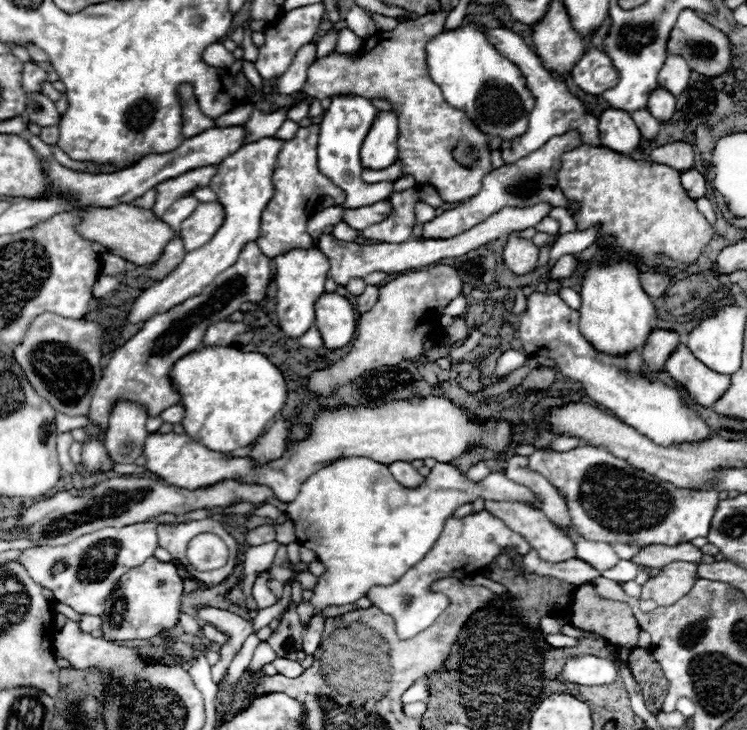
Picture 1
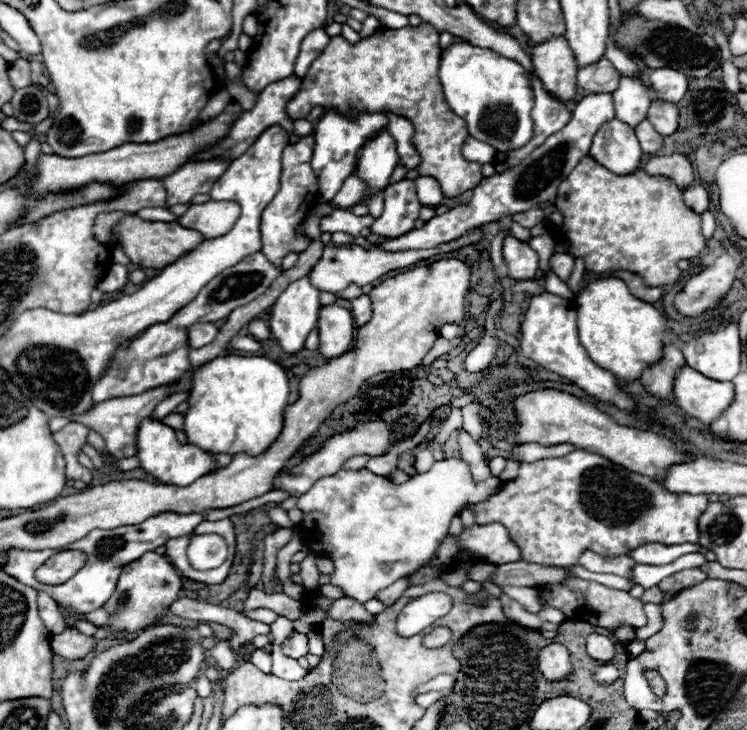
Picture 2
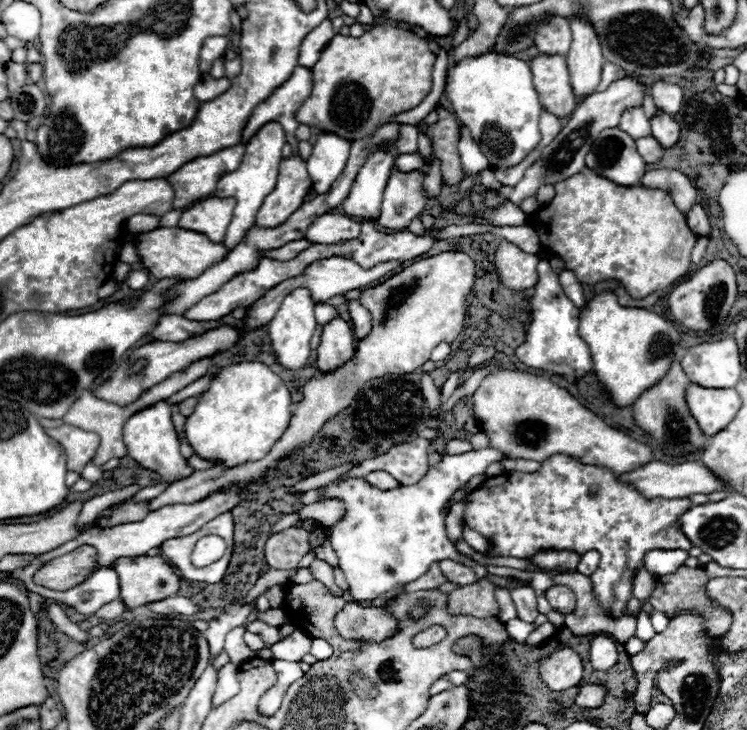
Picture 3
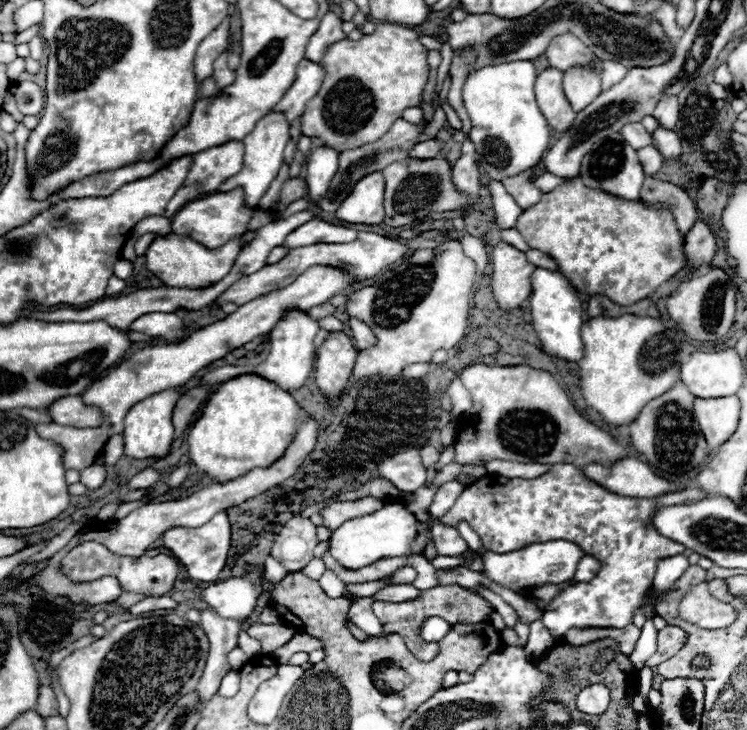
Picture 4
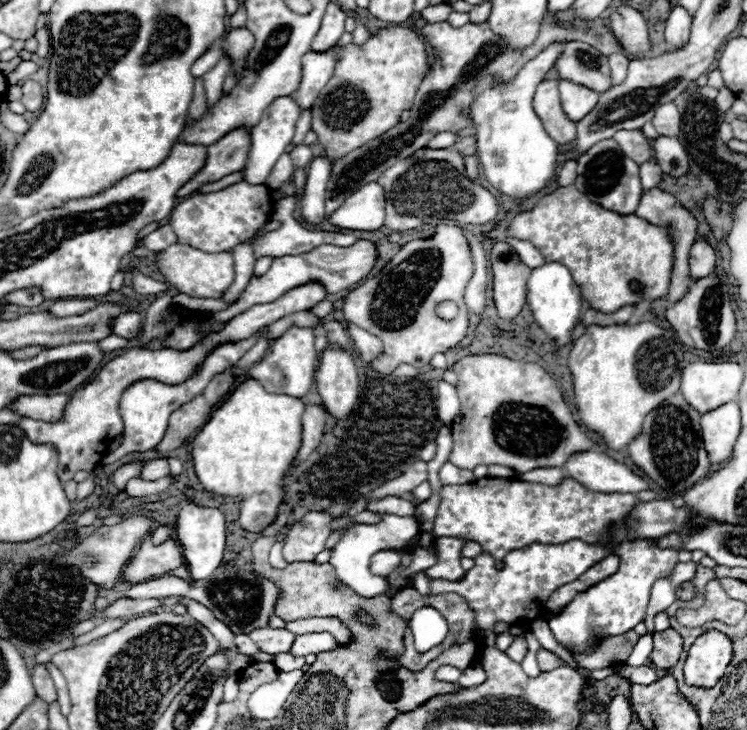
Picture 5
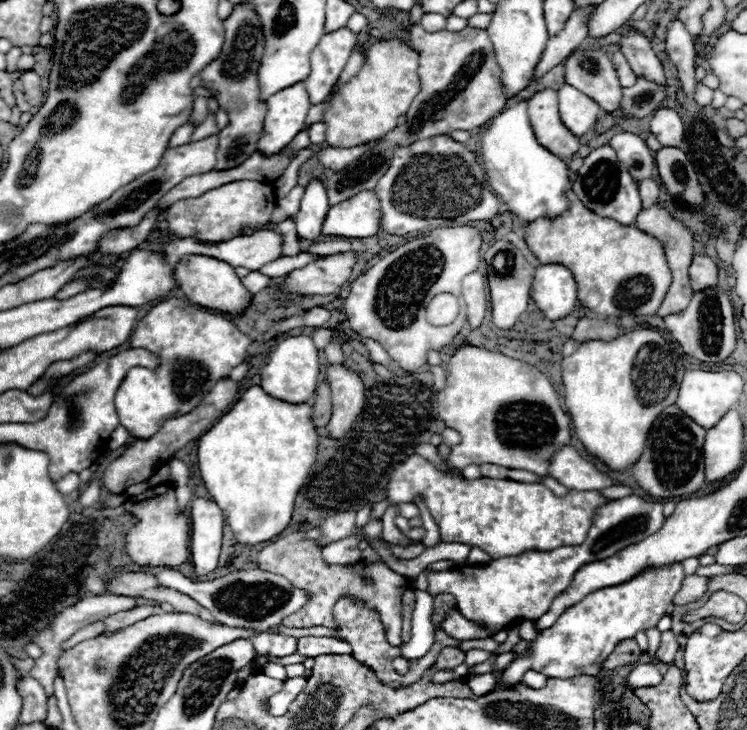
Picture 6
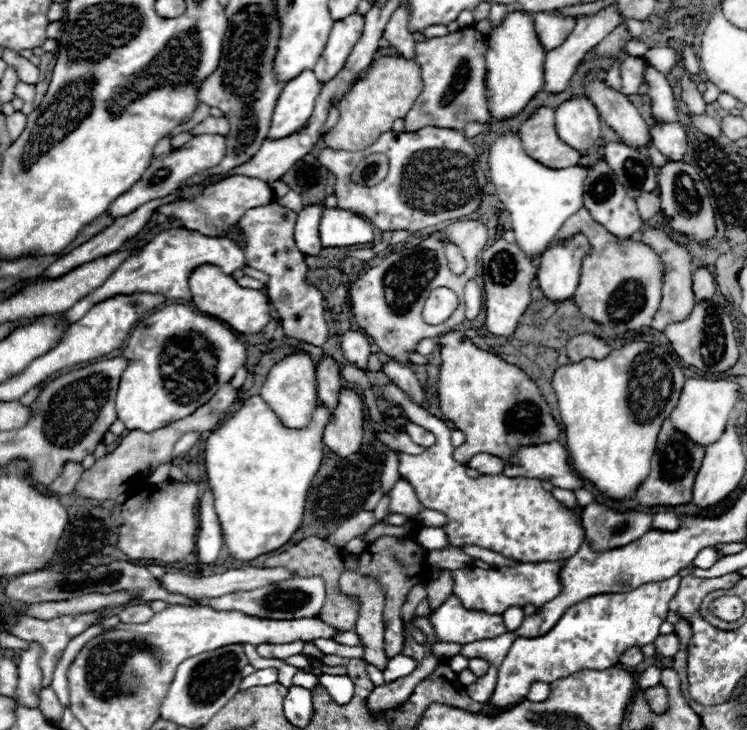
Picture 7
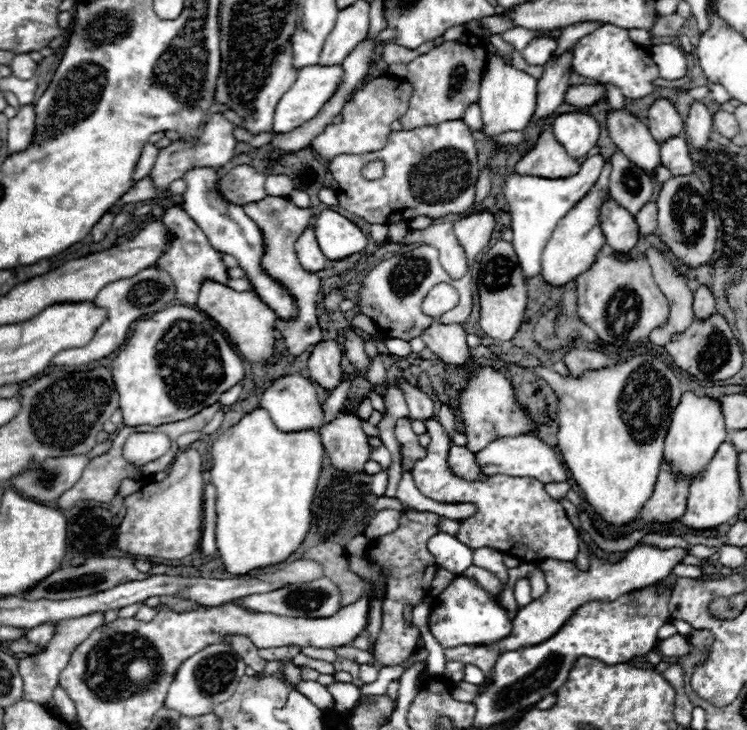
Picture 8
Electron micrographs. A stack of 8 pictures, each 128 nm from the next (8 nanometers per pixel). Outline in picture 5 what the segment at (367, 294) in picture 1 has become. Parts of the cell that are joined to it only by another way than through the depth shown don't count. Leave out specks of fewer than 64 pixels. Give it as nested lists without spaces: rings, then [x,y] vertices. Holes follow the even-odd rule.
[[[348,324],[348,334],[354,342],[354,350],[360,354],[360,358],[364,362],[372,362],[382,354],[382,340],[372,336],[370,332],[366,332],[354,324]]]

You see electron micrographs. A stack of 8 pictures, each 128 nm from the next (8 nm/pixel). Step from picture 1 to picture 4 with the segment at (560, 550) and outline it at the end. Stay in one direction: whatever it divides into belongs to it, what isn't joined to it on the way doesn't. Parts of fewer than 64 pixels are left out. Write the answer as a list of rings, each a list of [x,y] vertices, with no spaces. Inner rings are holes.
[[[554,464],[550,472],[534,480],[506,478],[498,474],[486,474],[478,478],[478,484],[470,484],[464,488],[464,492],[456,498],[456,504],[440,518],[440,522],[452,528],[456,528],[460,520],[468,522],[468,526],[480,536],[484,548],[492,552],[514,552],[534,542],[570,540],[582,546],[586,554],[598,558],[602,562],[602,570],[592,582],[569,586],[558,593],[544,610],[544,626],[552,632],[554,640],[564,640],[570,628],[626,628],[628,624],[632,624],[634,612],[642,608],[642,600],[652,586],[656,562],[684,552],[684,546],[670,538],[662,538],[658,532],[654,532],[654,526],[650,526],[650,518],[656,506],[658,504],[648,498],[628,498],[612,494],[584,478],[580,470],[572,464]]]

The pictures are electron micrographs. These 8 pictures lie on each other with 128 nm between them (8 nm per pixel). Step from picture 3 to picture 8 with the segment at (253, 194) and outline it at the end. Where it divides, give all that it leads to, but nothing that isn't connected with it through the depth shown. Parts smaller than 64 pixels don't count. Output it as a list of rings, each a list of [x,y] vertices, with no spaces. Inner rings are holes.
[[[342,64],[336,66],[304,66],[298,70],[298,78],[294,82],[294,86],[280,98],[278,106],[276,106],[276,114],[274,114],[274,132],[290,132],[294,128],[298,128],[300,124],[308,122],[310,118],[314,118],[322,106],[334,96],[334,92],[338,90],[338,86],[342,84],[342,76],[344,76],[344,68]]]

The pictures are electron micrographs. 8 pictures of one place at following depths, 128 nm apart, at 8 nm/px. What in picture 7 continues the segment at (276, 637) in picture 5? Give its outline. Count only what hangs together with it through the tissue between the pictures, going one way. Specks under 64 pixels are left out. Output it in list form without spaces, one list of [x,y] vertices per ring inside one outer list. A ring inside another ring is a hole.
[[[300,640],[290,642],[290,644],[260,644],[258,646],[258,654],[264,656],[264,658],[280,658],[280,660],[286,660],[288,656],[300,654],[302,648],[304,648],[304,642],[300,642]]]

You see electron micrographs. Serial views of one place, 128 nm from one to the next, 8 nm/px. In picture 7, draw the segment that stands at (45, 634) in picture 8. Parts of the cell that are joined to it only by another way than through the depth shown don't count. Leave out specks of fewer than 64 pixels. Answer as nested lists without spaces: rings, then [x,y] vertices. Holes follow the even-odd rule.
[[[30,642],[30,648],[22,652],[18,662],[18,694],[16,700],[24,706],[38,708],[38,690],[42,688],[42,670],[38,660],[42,656],[42,646],[38,642]]]

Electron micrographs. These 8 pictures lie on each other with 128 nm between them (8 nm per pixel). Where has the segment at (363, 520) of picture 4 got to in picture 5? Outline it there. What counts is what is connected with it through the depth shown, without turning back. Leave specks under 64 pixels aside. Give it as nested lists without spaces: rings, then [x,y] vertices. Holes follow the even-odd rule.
[[[384,514],[378,524],[356,524],[350,532],[346,532],[340,542],[332,548],[330,564],[334,566],[338,578],[346,582],[356,593],[364,598],[377,596],[377,576],[369,572],[372,554],[380,550],[406,548],[406,544],[418,534],[418,522],[412,516],[396,516]],[[352,576],[352,578],[350,578]]]

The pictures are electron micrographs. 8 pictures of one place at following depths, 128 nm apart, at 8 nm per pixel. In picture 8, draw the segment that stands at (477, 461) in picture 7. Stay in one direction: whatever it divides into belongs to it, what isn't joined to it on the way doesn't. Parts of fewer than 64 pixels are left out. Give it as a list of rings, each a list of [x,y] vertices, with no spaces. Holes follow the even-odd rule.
[[[450,446],[448,450],[448,466],[450,470],[468,480],[468,482],[478,482],[478,466],[476,466],[476,460],[474,460],[474,454],[464,448],[464,446]]]

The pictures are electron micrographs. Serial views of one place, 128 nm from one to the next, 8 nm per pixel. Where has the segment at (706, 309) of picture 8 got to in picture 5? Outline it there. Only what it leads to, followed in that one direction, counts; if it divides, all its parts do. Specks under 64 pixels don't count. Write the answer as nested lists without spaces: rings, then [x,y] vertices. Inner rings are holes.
[[[696,240],[690,250],[690,278],[692,280],[706,278],[714,272],[714,268],[716,268],[714,248],[704,240]]]

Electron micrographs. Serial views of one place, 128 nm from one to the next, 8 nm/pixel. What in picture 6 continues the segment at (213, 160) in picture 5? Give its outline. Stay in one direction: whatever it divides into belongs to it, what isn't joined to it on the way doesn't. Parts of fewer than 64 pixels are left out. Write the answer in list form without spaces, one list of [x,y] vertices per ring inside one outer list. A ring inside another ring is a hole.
[[[238,2],[234,4],[232,14],[224,20],[226,40],[222,46],[222,54],[202,70],[202,86],[212,94],[218,92],[218,106],[228,112],[230,124],[218,134],[218,154],[216,154],[216,168],[214,170],[230,170],[240,166],[248,156],[258,150],[258,140],[262,136],[264,118],[266,118],[266,102],[260,100],[260,82],[258,82],[258,68],[264,54],[264,32],[254,10],[254,4]]]

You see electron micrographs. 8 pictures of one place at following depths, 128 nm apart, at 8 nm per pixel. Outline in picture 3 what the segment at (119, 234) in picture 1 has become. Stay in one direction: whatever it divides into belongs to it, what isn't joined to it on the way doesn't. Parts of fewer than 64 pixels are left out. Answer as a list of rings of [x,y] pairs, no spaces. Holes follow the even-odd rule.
[[[178,226],[174,228],[156,228],[152,232],[140,234],[136,238],[136,248],[142,264],[146,270],[162,280],[162,278],[180,278],[180,280],[192,280],[200,274],[204,274],[210,266],[222,262],[228,254],[226,246],[222,244],[212,244],[210,240],[204,238],[204,234],[192,232],[192,230],[180,230]]]

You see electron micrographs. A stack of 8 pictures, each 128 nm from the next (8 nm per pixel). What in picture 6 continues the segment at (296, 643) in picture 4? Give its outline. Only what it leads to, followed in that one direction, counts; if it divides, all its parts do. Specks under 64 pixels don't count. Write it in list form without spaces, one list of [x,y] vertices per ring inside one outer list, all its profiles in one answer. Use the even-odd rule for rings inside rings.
[[[302,636],[298,638],[298,654],[302,656],[320,656],[320,654],[352,654],[352,646],[342,640],[328,636]]]

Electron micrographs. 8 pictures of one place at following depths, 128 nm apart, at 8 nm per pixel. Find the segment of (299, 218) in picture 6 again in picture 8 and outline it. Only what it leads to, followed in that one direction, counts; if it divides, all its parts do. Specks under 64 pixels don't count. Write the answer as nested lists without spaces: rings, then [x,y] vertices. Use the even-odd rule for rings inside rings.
[[[308,226],[306,232],[302,232],[302,238],[298,238],[296,254],[298,254],[300,266],[302,266],[306,272],[316,274],[316,272],[324,270],[326,256],[324,256],[322,250],[318,248],[318,242],[316,242],[316,238],[314,238],[314,230],[312,230],[312,226]]]

